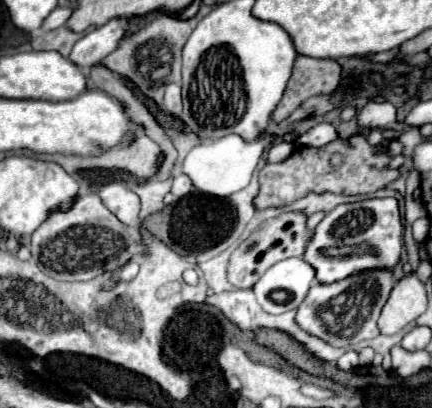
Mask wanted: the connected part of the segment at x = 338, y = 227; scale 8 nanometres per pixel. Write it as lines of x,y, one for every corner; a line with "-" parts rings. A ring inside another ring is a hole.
367,199
345,203
329,211
311,233
303,259
315,269
315,279
321,285
343,281
359,271
395,269
403,249
403,225
397,199
-
359,245
365,251
359,251

